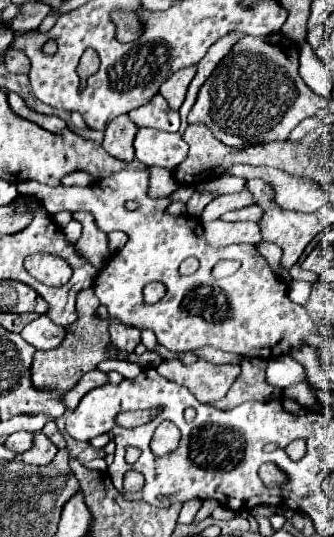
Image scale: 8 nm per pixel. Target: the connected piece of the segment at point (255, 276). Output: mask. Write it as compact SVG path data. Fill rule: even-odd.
M120 170L86 188L50 188L28 180L18 184L18 192L38 198L50 214L62 210L86 210L94 216L98 228L122 230L128 234L126 246L116 252L96 276L94 292L100 298L100 304L108 308L110 316L116 316L126 326L150 328L156 334L156 340L172 352L216 346L242 358L270 360L304 346L304 338L318 332L310 312L288 298L288 284L274 276L256 246L230 244L212 248L204 240L204 228L198 218L188 214L170 216L166 214L166 208L172 202L170 198L148 196L146 170ZM128 200L136 200L138 210L128 212L124 206ZM188 256L196 256L200 268L192 276L180 276L178 266ZM220 260L238 260L240 270L228 278L212 278L212 268ZM150 282L162 282L166 286L166 296L156 304L146 304L142 300L142 288Z

